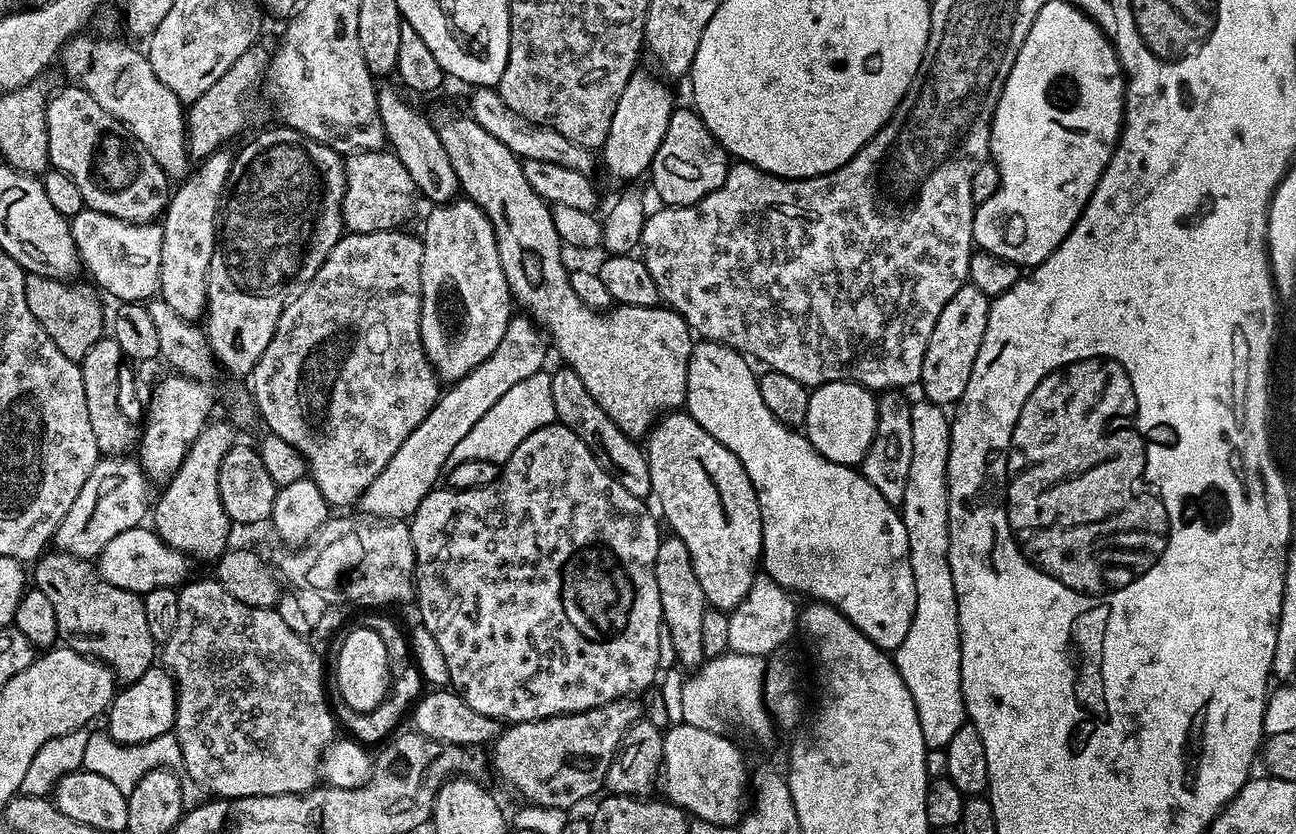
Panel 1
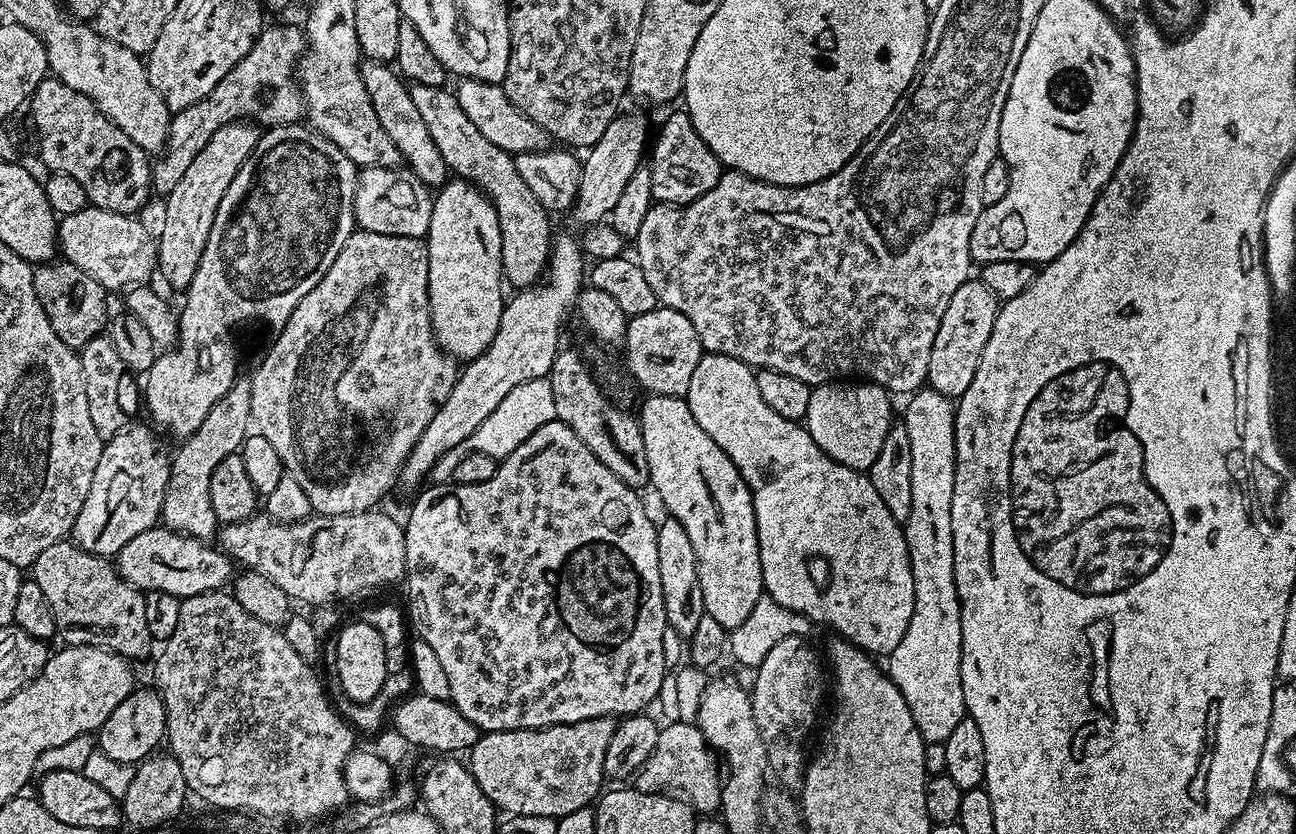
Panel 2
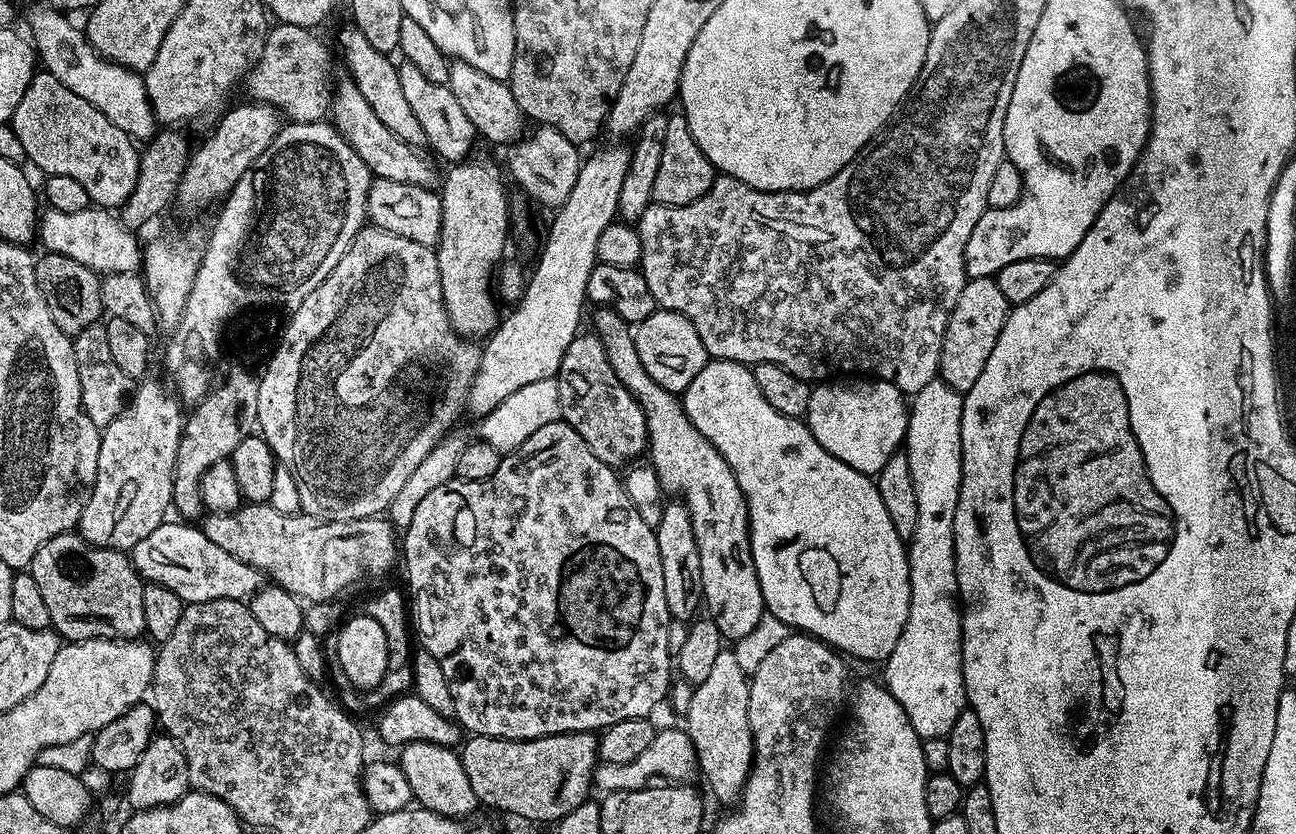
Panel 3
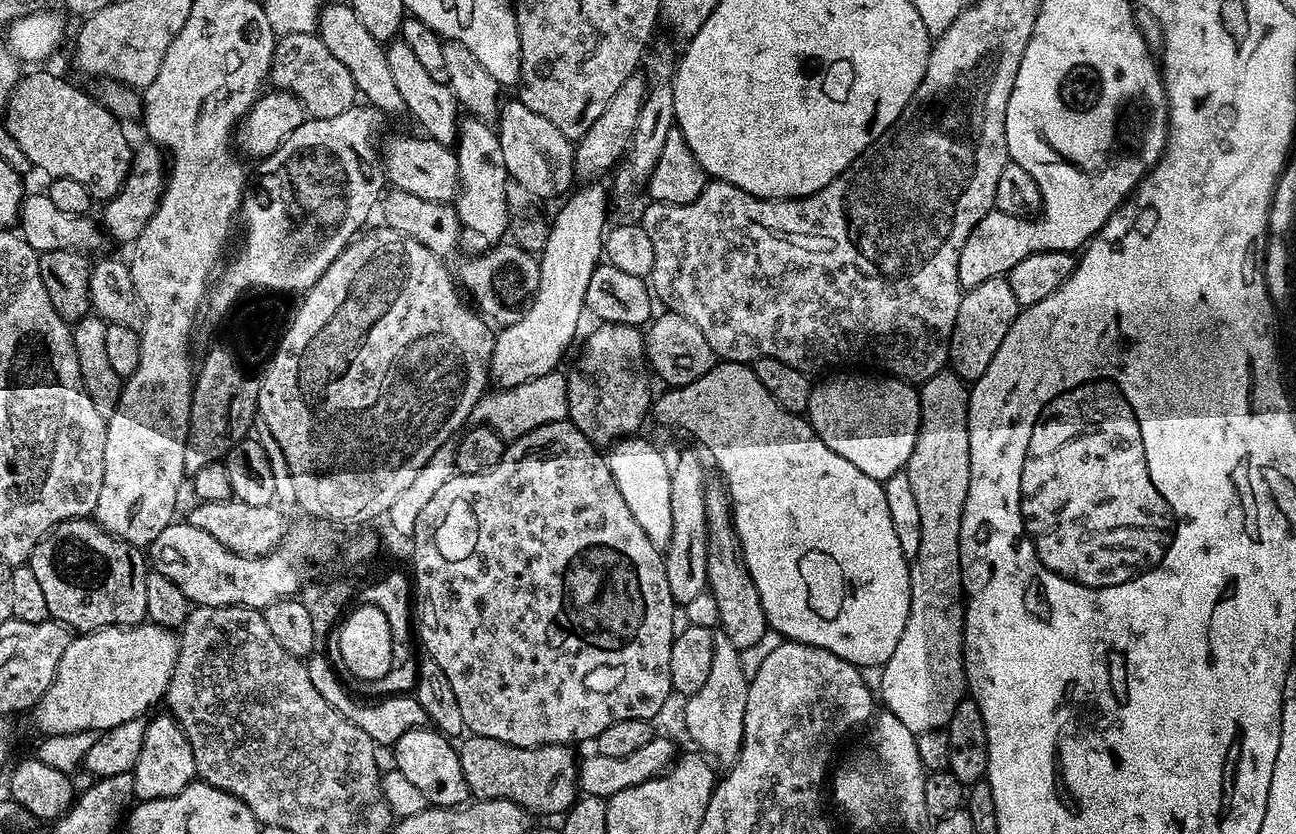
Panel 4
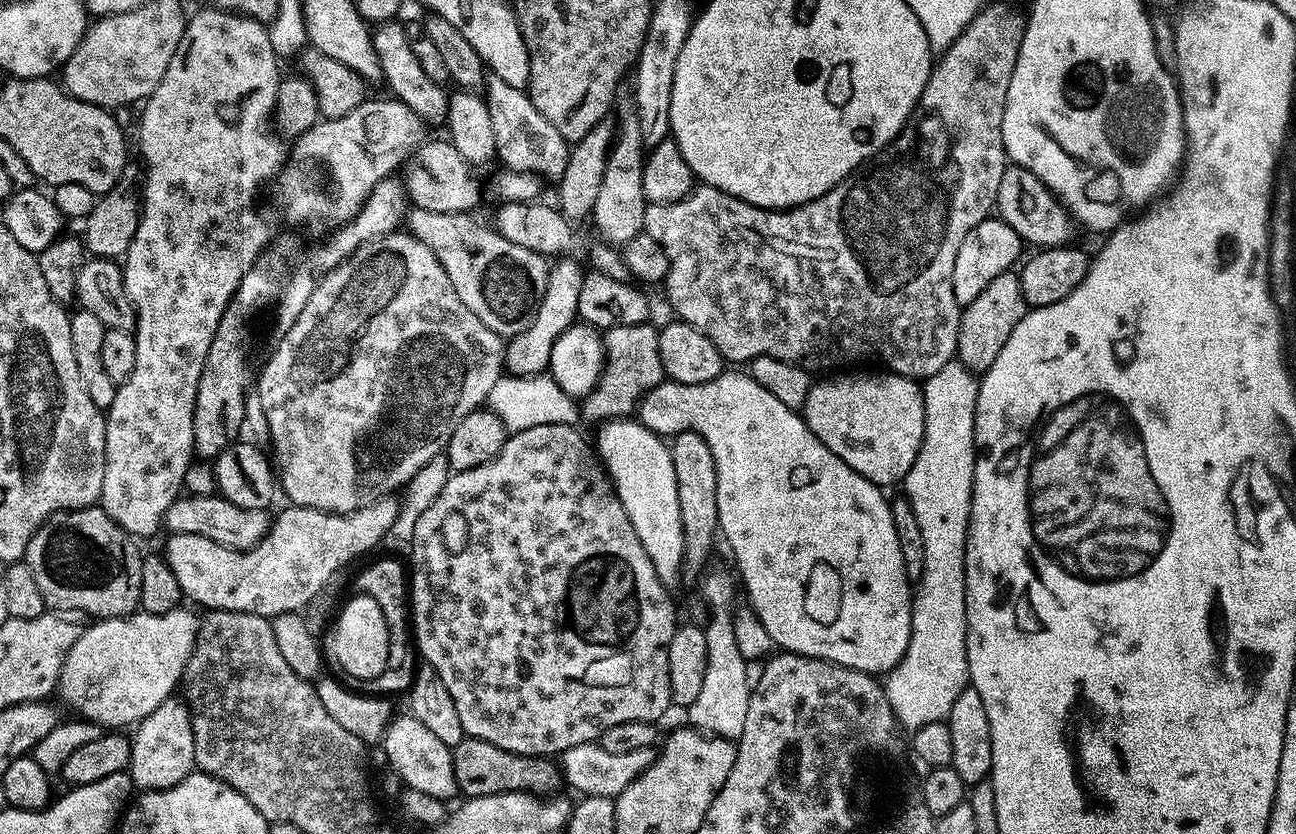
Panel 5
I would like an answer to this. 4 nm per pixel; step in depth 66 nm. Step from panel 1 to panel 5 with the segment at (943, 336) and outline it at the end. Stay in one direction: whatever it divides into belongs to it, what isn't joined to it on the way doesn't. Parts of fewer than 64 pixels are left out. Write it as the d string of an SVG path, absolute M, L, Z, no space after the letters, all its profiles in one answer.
M1012 270L998 274L998 278L994 278L990 286L986 286L986 290L974 298L974 302L963 305L955 359L971 372L983 374L990 366L994 366L994 358L998 358L1002 346L1006 346L1006 338L1010 338L1014 326L1022 322L1028 310L1028 303L1022 298L1019 275Z

